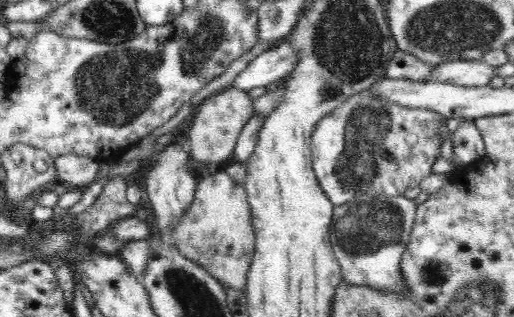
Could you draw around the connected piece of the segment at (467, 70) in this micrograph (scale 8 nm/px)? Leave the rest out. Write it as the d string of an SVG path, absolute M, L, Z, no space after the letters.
M451 60L438 64L426 78L427 82L448 82L453 86L475 88L487 86L496 75L496 67L489 66L485 61Z

